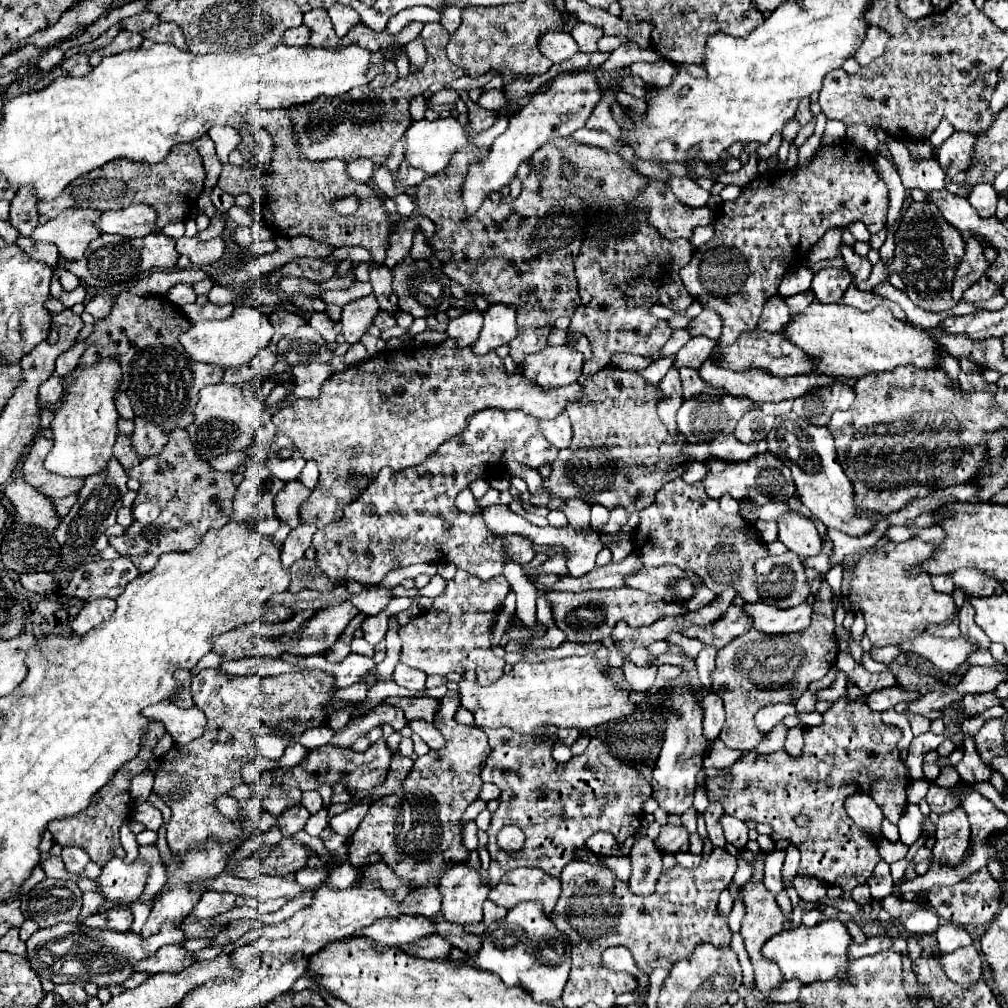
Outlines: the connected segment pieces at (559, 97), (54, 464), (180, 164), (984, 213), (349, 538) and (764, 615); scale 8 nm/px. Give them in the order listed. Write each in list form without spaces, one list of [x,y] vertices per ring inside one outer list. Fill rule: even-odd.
[[[592,71],[560,75],[554,81],[550,81],[550,85],[546,85],[544,91],[536,93],[526,107],[522,107],[518,113],[510,117],[508,129],[494,139],[484,157],[468,165],[468,177],[464,177],[464,189],[460,193],[462,203],[466,207],[466,217],[470,217],[482,205],[482,201],[490,197],[490,193],[500,191],[504,185],[508,185],[510,179],[516,175],[518,165],[526,157],[530,157],[536,149],[540,149],[546,141],[556,137],[568,137],[576,129],[584,127],[586,119],[590,117],[600,97],[602,93],[596,83],[596,75]]]
[[[102,359],[88,369],[74,369],[76,381],[66,385],[64,403],[52,421],[54,447],[50,449],[44,467],[60,475],[88,477],[102,473],[112,459],[112,447],[118,435],[118,411],[114,407],[114,391],[120,383],[120,365],[116,359]]]
[[[176,145],[168,153],[168,157],[156,165],[124,161],[124,159],[110,161],[108,165],[102,165],[100,169],[94,169],[92,173],[86,173],[84,177],[72,181],[68,189],[64,189],[56,199],[38,201],[38,213],[50,219],[56,217],[66,207],[108,211],[108,209],[124,209],[132,203],[144,203],[154,207],[156,211],[154,227],[156,231],[162,231],[166,223],[184,221],[190,215],[204,189],[202,185],[204,177],[206,173],[196,149],[192,145]]]
[[[980,183],[980,185],[976,185],[976,189],[972,189],[972,193],[968,195],[968,201],[980,213],[980,217],[990,217],[996,211],[998,193],[992,185]]]
[[[482,409],[468,419],[468,429],[464,433],[449,439],[440,445],[432,457],[424,463],[400,471],[392,471],[384,467],[376,479],[364,489],[364,493],[350,505],[344,507],[344,515],[340,521],[334,521],[326,529],[314,533],[314,549],[316,549],[316,563],[322,569],[324,577],[332,583],[348,583],[358,581],[362,585],[378,585],[390,571],[416,565],[416,563],[454,563],[458,569],[480,577],[482,581],[502,575],[502,569],[508,559],[516,563],[530,563],[536,557],[534,543],[524,535],[496,535],[488,529],[486,521],[480,513],[462,513],[456,509],[454,499],[456,495],[470,487],[474,479],[491,479],[497,475],[503,463],[514,459],[525,466],[538,469],[554,463],[558,449],[550,445],[540,429],[538,419],[526,415],[522,411],[502,411],[502,409]],[[446,445],[456,445],[456,449],[446,450]]]
[[[756,601],[756,603],[744,603],[742,611],[752,619],[750,629],[768,635],[784,635],[792,631],[802,631],[810,625],[812,605],[802,603],[792,609],[772,609],[772,605],[764,605],[762,601]]]

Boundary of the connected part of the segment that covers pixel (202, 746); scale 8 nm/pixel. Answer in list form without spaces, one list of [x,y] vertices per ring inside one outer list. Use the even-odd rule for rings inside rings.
[[[204,669],[198,675],[192,677],[190,693],[194,697],[194,705],[206,713],[206,729],[204,735],[198,737],[196,741],[190,741],[188,745],[174,745],[166,755],[158,759],[158,769],[154,771],[154,793],[172,809],[172,819],[168,823],[168,847],[174,855],[184,855],[192,849],[204,849],[206,839],[216,839],[220,843],[230,843],[234,839],[240,839],[244,829],[240,823],[224,817],[218,807],[216,799],[222,795],[230,795],[230,791],[244,781],[242,777],[242,767],[254,759],[256,747],[256,737],[262,733],[274,733],[274,731],[284,731],[284,733],[294,733],[294,741],[302,737],[302,733],[308,727],[322,727],[330,719],[330,709],[340,711],[348,709],[352,713],[364,713],[366,709],[358,703],[344,703],[344,707],[336,707],[332,703],[334,693],[338,691],[334,677],[320,671],[320,669],[308,669],[308,671],[296,671],[296,673],[286,673],[286,675],[276,675],[276,677],[228,677],[222,675],[218,669]],[[178,785],[186,785],[186,795],[180,801],[174,801],[170,797],[170,791],[176,789]]]

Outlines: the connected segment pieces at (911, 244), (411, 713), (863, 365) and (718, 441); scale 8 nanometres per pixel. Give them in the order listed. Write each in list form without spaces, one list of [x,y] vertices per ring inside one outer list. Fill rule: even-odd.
[[[912,201],[906,209],[902,209],[900,217],[896,219],[896,223],[892,225],[892,233],[894,233],[894,257],[892,261],[878,261],[872,267],[872,275],[868,277],[868,281],[856,282],[853,284],[861,290],[871,290],[874,285],[888,281],[890,275],[900,275],[908,297],[912,299],[914,305],[926,309],[926,311],[946,311],[952,309],[952,297],[948,293],[948,289],[952,287],[952,279],[954,279],[954,271],[960,265],[964,251],[966,251],[966,243],[960,235],[960,231],[950,225],[948,221],[944,221],[940,209],[928,201],[924,203],[916,203]]]
[[[390,697],[386,701],[382,701],[386,705],[392,705],[396,709],[402,709],[408,721],[414,719],[424,719],[428,723],[432,723],[434,713],[438,711],[438,701],[432,697],[418,697],[418,699],[398,699],[398,697]]]
[[[814,301],[804,313],[792,315],[782,329],[782,335],[814,361],[814,371],[830,377],[860,379],[872,371],[888,371],[908,363],[932,367],[936,365],[938,353],[938,343],[928,331],[894,319],[886,305],[864,313],[842,303],[824,305]]]
[[[720,433],[712,439],[712,457],[720,457],[722,461],[748,461],[748,457],[754,457],[756,453],[756,443],[742,445],[732,433]]]

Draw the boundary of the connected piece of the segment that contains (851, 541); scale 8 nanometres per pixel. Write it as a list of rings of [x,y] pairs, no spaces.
[[[828,529],[828,535],[830,535],[832,545],[834,545],[834,553],[830,555],[830,565],[832,567],[842,563],[844,557],[850,555],[850,553],[866,553],[878,541],[878,537],[874,533],[868,533],[866,537],[852,537],[852,535],[846,535],[842,531]]]

